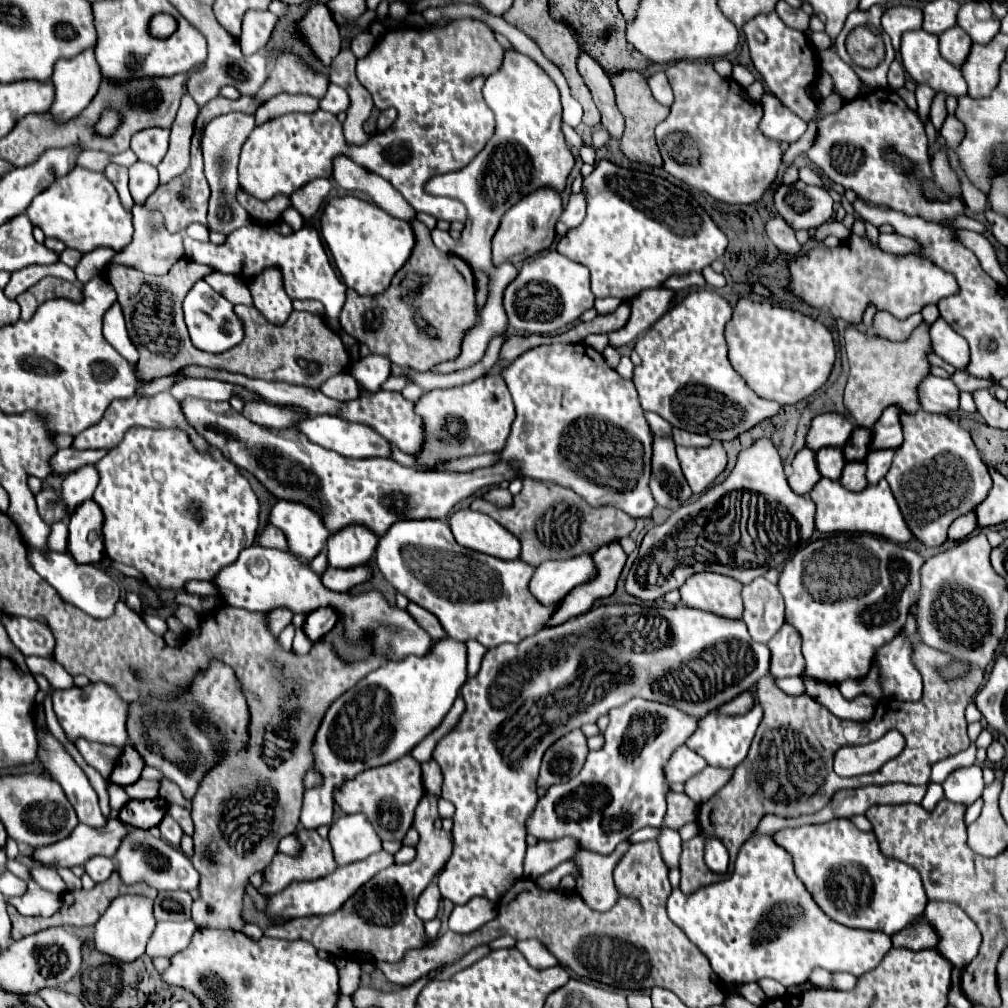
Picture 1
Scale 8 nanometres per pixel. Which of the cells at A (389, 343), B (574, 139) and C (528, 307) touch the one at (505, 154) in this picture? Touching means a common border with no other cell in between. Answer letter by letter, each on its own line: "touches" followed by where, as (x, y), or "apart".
A: touches (460, 346)
B: touches (564, 136)
C: touches (501, 299)

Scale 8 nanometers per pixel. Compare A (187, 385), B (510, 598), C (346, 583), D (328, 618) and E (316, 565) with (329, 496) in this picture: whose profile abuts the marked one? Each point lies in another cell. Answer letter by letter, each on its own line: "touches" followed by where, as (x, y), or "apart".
A: touches (203, 398)
B: touches (415, 519)
C: apart
D: apart
E: apart

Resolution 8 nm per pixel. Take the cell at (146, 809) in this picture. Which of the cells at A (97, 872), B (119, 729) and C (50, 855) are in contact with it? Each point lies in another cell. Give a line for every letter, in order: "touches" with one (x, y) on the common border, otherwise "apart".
A: apart
B: apart
C: touches (125, 822)

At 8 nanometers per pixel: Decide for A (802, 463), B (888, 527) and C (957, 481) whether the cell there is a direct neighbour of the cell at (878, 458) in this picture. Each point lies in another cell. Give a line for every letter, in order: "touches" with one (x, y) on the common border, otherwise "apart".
A: apart
B: touches (877, 482)
C: touches (891, 462)

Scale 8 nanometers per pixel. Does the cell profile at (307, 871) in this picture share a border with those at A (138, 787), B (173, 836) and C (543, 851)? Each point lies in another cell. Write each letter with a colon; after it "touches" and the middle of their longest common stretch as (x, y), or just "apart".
A: apart
B: apart
C: apart

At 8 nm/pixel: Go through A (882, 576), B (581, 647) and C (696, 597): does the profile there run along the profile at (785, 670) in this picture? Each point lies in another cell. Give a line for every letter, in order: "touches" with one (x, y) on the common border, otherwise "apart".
A: touches (801, 644)
B: touches (770, 657)
C: apart

